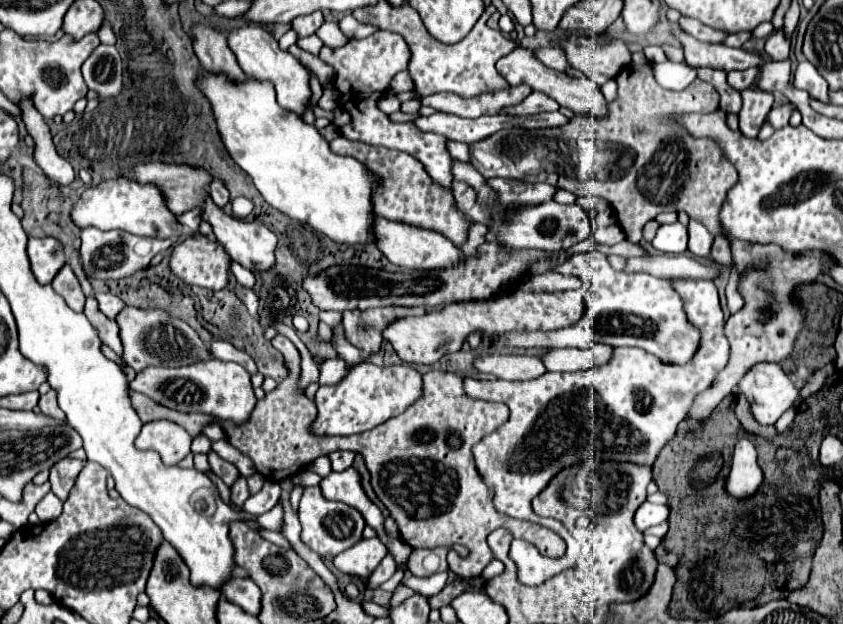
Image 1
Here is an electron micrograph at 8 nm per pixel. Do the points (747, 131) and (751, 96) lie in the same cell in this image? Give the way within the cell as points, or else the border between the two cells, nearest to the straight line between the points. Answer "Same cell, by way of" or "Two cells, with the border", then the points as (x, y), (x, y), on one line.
Same cell, by way of (745, 113)

